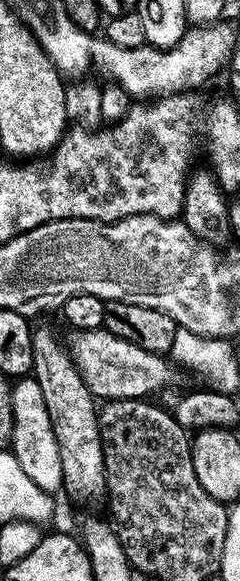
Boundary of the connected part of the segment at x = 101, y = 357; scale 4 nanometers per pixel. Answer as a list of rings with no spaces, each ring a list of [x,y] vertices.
[[[103,327],[73,329],[70,334],[67,337],[67,348],[73,366],[77,368],[79,375],[83,375],[94,398],[105,401],[136,401],[153,395],[149,393],[167,388],[173,381],[174,366],[168,356],[143,351],[143,347],[135,347],[135,343],[127,343],[127,339],[119,339],[119,335]]]

